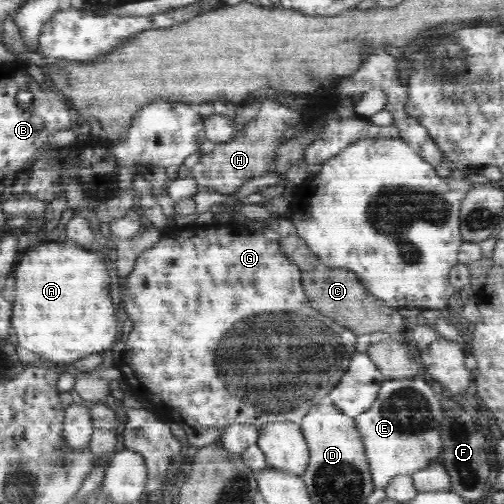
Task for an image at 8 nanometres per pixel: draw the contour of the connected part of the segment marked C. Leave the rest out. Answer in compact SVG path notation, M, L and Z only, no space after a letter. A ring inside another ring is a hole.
M298 234L281 235L278 243L280 243L284 255L292 263L298 265L302 289L306 291L306 297L312 303L312 307L318 309L321 314L328 316L329 319L336 320L337 324L340 322L346 328L352 328L356 336L380 330L388 336L394 336L396 332L404 328L402 326L404 318L399 312L396 312L397 309L385 306L383 301L368 292L368 289L360 283L358 275L354 271L346 268L328 268L328 266L324 266L320 263L318 256L310 251L310 247Z

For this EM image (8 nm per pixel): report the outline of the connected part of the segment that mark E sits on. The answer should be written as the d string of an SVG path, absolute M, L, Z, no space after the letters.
M416 377L385 379L374 404L354 417L376 488L384 489L393 477L414 474L437 462L442 430L434 422L438 422L442 414L440 398L428 382Z

